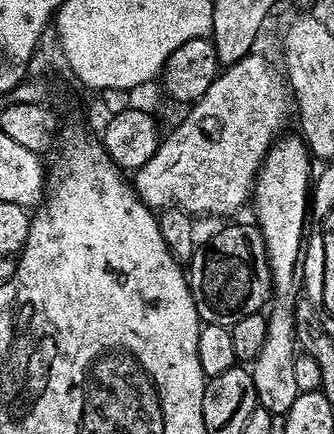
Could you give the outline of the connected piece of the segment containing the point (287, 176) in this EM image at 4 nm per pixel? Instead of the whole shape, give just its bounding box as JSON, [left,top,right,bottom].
[249,137,313,416]

